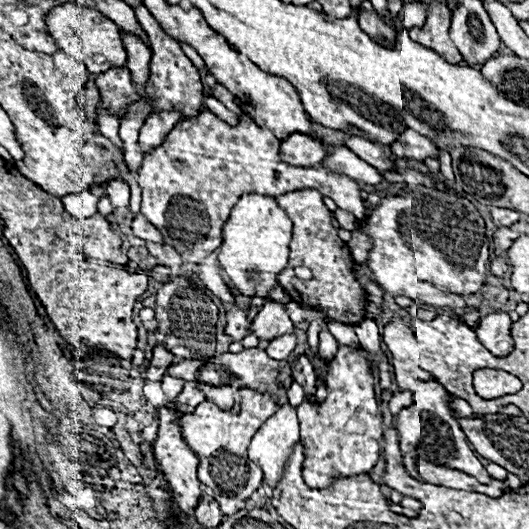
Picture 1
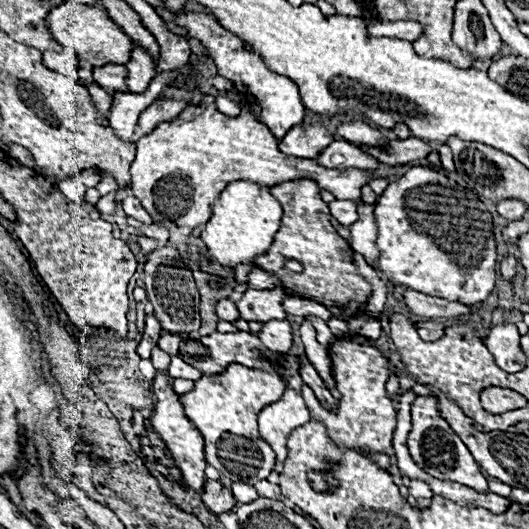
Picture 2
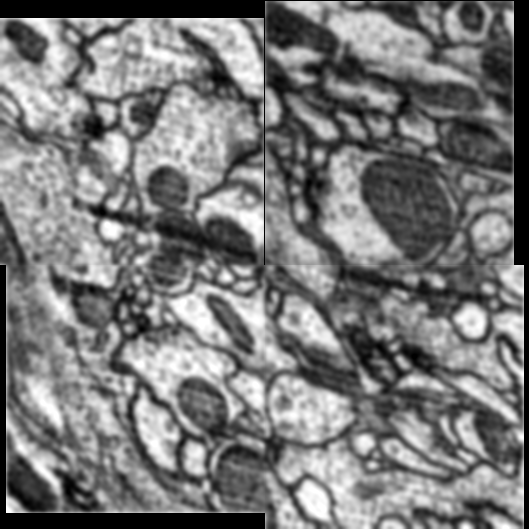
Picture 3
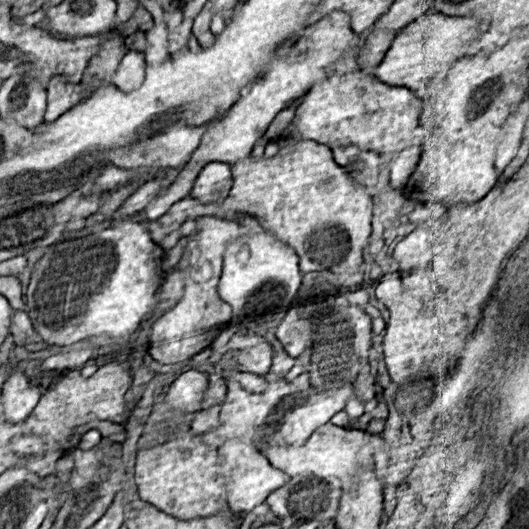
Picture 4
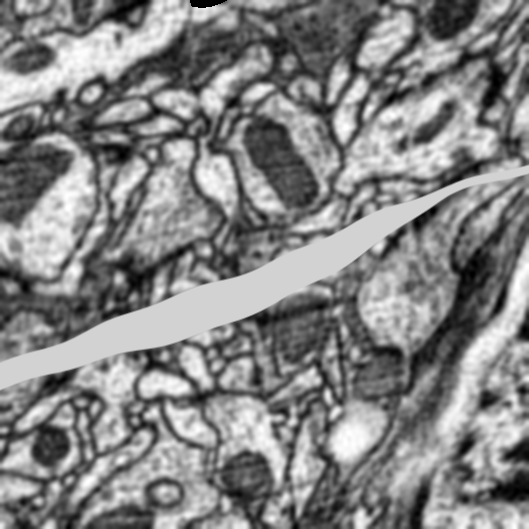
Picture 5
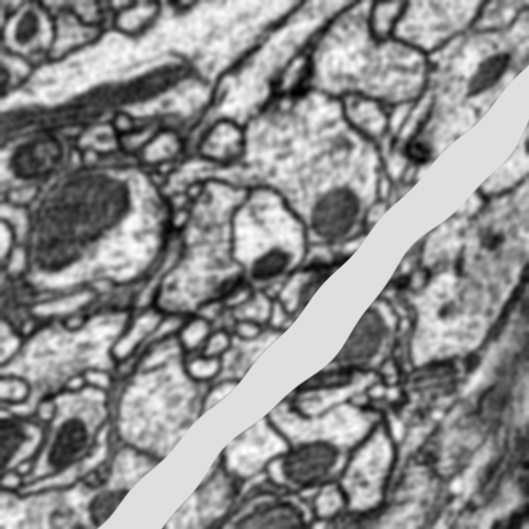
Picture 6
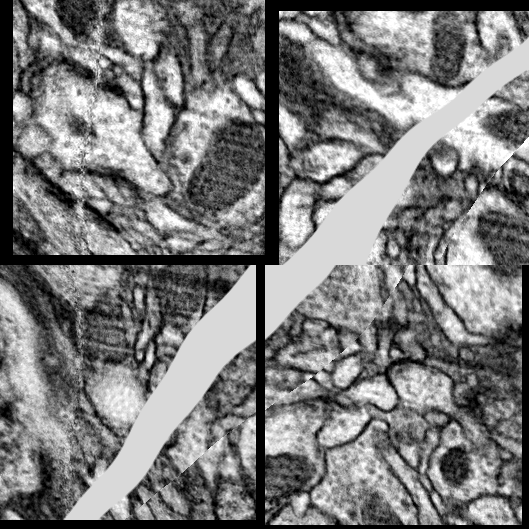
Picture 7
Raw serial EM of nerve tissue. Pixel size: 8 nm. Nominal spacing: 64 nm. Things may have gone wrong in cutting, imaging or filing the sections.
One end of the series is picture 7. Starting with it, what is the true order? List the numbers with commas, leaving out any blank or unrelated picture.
7, 5, 2, 1, 6, 4, 3

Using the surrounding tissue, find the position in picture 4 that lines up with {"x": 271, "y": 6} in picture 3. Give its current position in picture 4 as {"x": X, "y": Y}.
{"x": 206, "y": 89}

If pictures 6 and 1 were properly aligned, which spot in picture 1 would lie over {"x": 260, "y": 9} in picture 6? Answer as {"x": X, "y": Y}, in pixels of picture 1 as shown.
{"x": 257, "y": 31}

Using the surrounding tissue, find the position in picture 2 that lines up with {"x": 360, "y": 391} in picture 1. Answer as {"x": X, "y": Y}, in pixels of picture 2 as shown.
{"x": 369, "y": 385}

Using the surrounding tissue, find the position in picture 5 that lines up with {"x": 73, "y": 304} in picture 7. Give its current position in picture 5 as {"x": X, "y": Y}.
{"x": 412, "y": 342}

